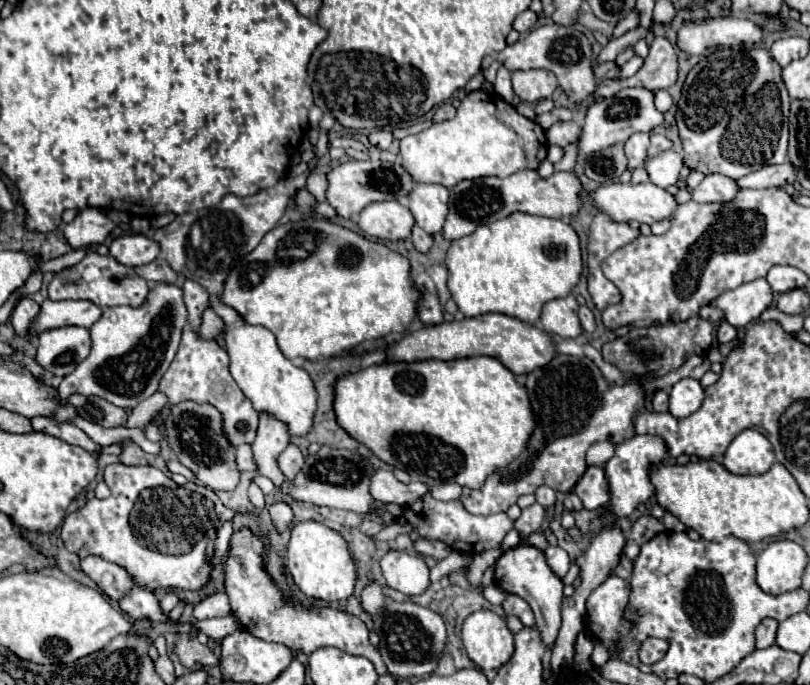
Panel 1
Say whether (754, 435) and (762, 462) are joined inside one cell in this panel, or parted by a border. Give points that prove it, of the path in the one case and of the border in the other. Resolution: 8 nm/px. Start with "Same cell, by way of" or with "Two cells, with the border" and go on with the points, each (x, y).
Same cell, by way of (758, 452)

